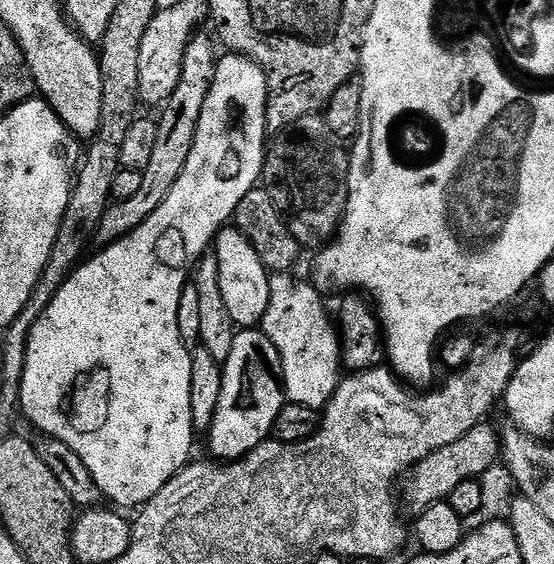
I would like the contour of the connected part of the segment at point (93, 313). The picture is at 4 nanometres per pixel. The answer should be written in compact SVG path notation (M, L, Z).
M228 52L217 61L216 75L212 81L210 92L206 96L206 104L202 104L202 112L198 116L198 128L194 136L194 144L190 148L190 156L186 156L186 168L174 180L174 188L158 204L158 208L140 225L134 228L125 238L120 238L112 245L103 247L92 259L81 261L76 269L69 274L62 288L50 300L50 304L40 314L39 320L32 326L28 334L28 351L25 356L24 378L20 382L18 393L18 406L24 414L40 430L45 430L49 439L56 439L70 447L82 458L82 462L89 469L90 476L96 482L101 495L105 499L117 502L112 503L117 507L136 506L143 507L167 484L175 474L180 473L189 465L192 454L192 442L194 443L194 431L192 428L192 413L190 412L190 398L188 397L188 379L186 373L184 346L180 343L182 331L178 321L164 322L164 318L172 318L177 313L177 302L180 298L181 287L184 286L190 271L199 263L204 250L213 245L216 235L225 229L235 219L238 204L246 200L246 192L257 189L264 173L264 160L266 157L266 141L264 137L270 134L268 125L268 75L264 69L250 58L242 54Z

